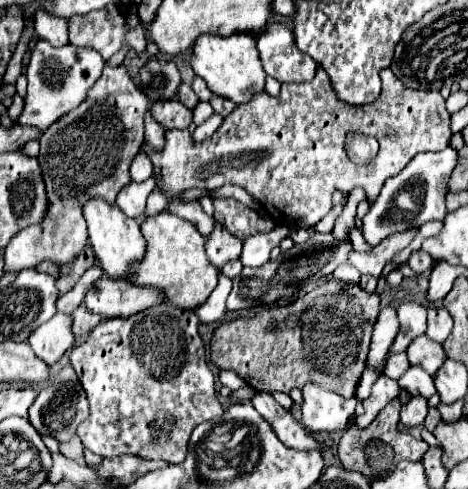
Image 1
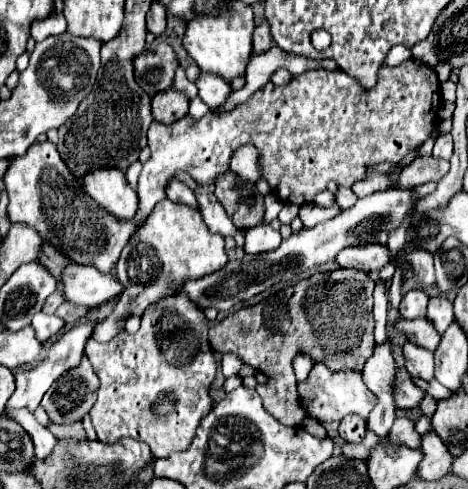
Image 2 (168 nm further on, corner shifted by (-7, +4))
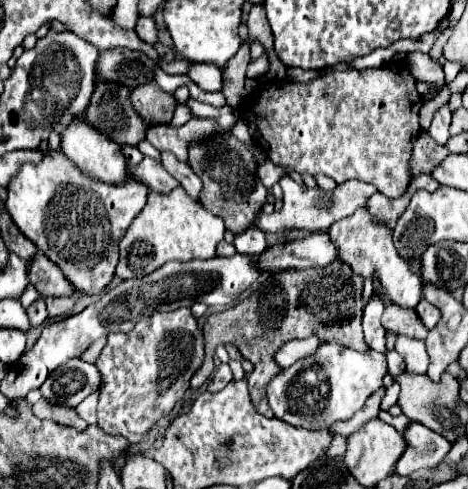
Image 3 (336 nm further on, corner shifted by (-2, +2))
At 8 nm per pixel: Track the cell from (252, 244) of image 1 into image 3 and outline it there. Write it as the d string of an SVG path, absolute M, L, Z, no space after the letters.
M249 227L247 231L235 235L233 245L237 253L263 253L267 249L265 231L261 231L259 227Z

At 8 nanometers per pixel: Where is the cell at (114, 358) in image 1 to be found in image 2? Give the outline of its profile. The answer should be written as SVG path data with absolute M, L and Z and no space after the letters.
M176 295L152 303L142 313L142 323L136 333L120 331L108 343L90 339L84 353L100 377L98 399L90 409L90 417L102 443L116 443L122 437L132 437L144 441L156 457L166 457L190 445L200 419L212 409L208 387L216 375L216 359L208 343L208 319L188 297Z

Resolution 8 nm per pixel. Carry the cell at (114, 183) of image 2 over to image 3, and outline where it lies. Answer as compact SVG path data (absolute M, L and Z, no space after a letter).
M77 117L65 131L63 131L61 149L67 155L69 161L77 165L77 169L83 173L83 177L101 181L105 185L123 185L127 181L127 161L117 145L113 145L111 139L107 139L97 129L91 129L81 117Z

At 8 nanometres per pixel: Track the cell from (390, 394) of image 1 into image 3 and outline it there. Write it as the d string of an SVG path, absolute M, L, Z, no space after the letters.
M335 435L333 443L331 443L329 451L327 451L327 457L343 457L345 451L347 451L347 437Z

